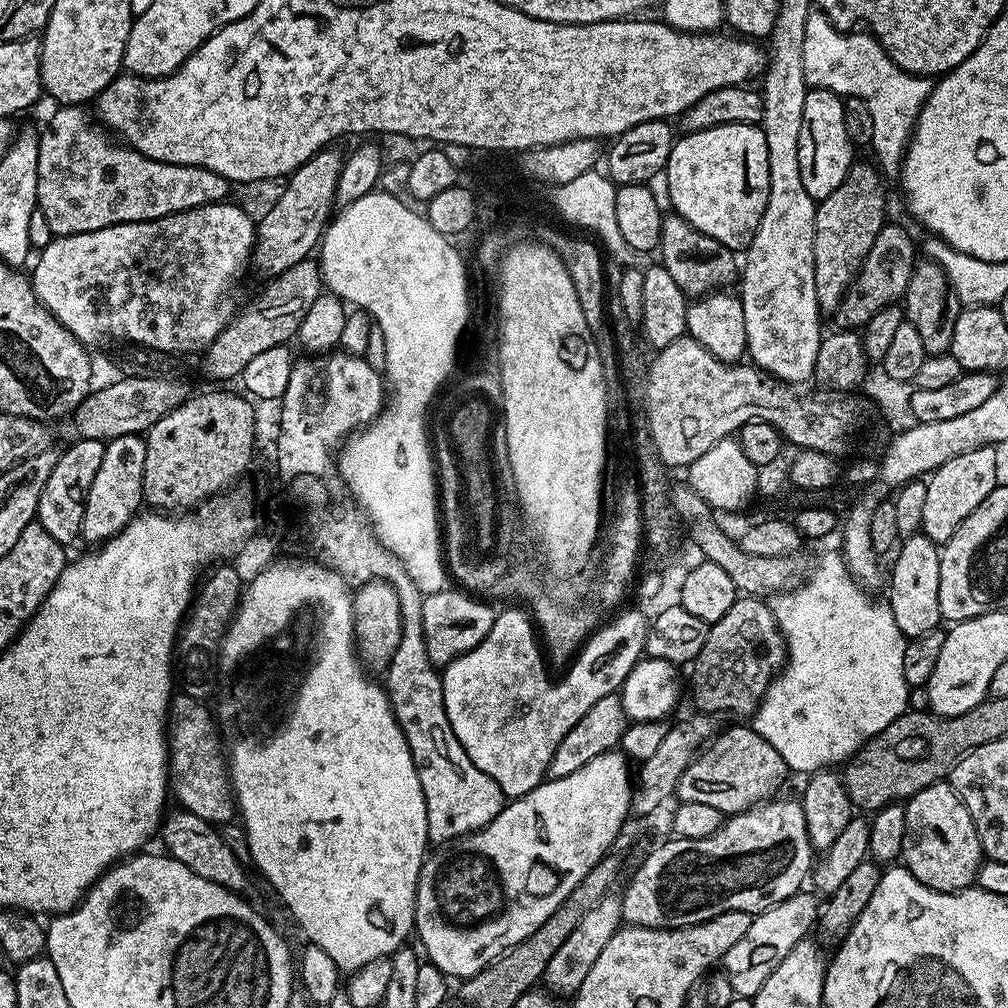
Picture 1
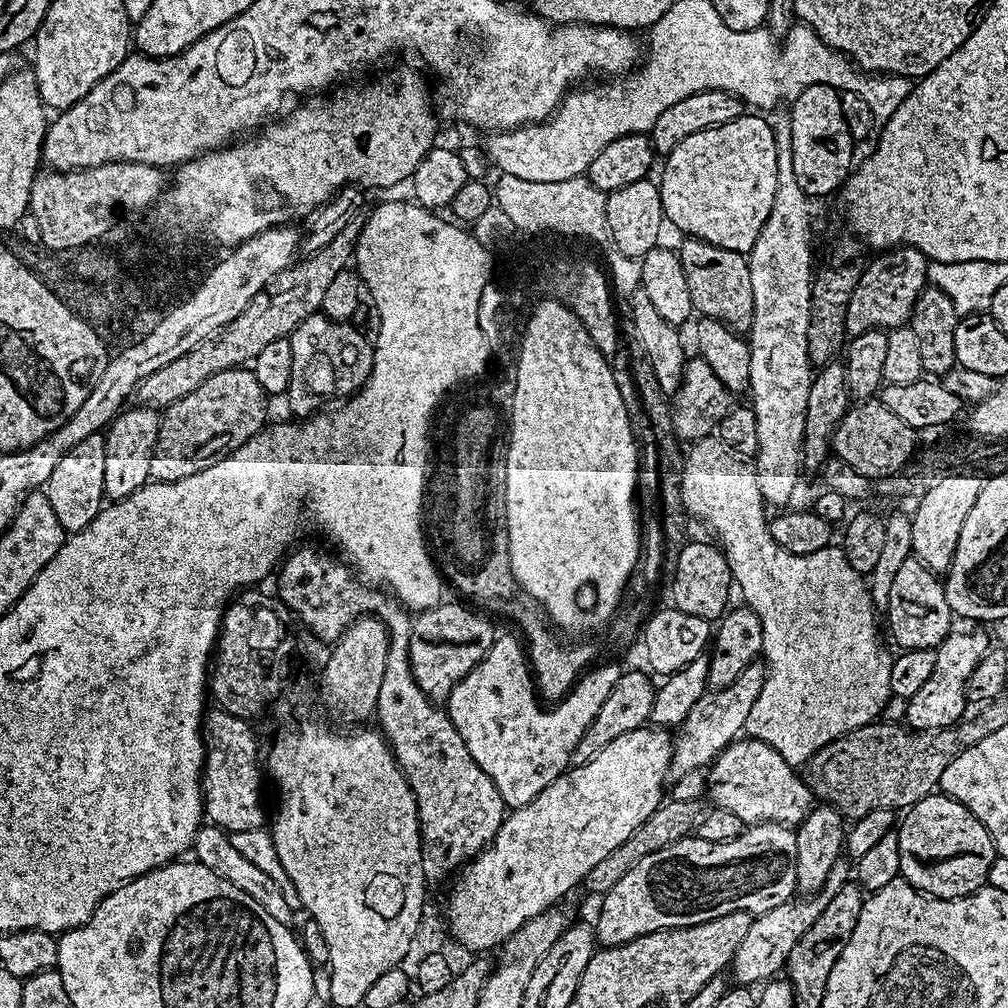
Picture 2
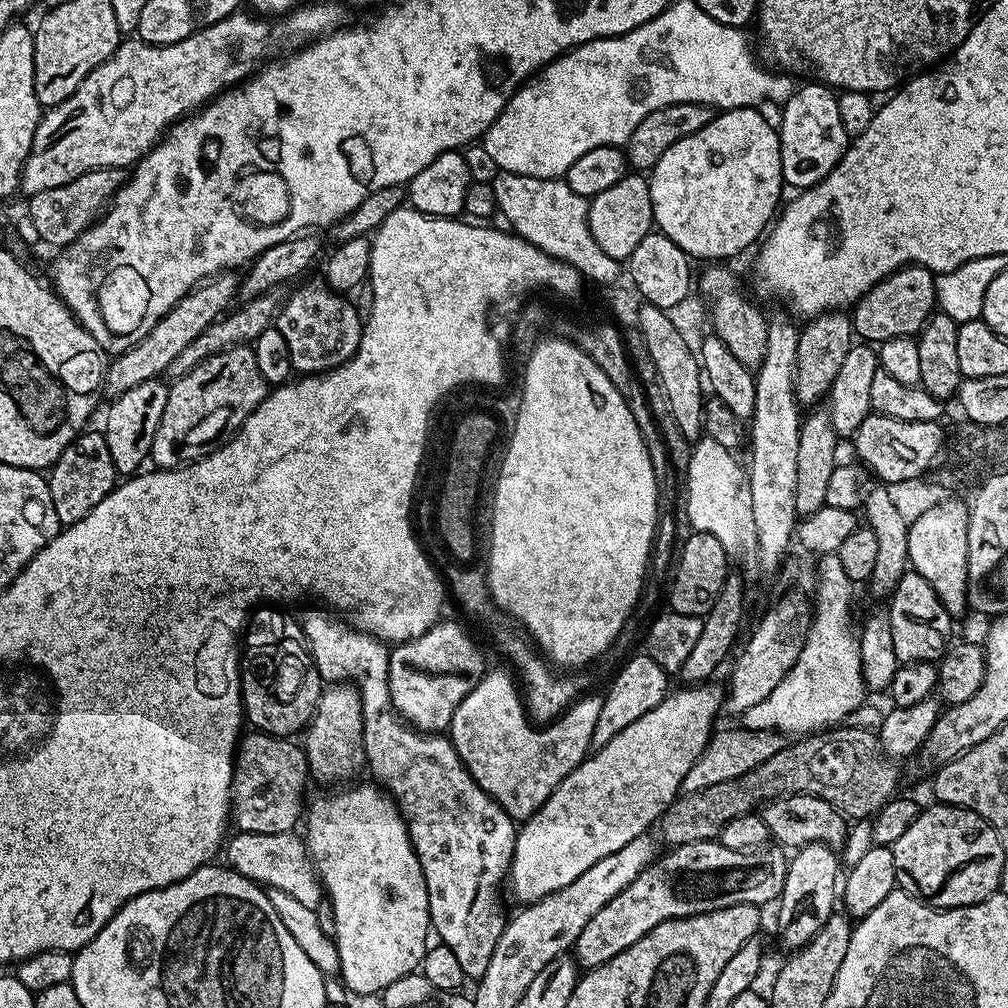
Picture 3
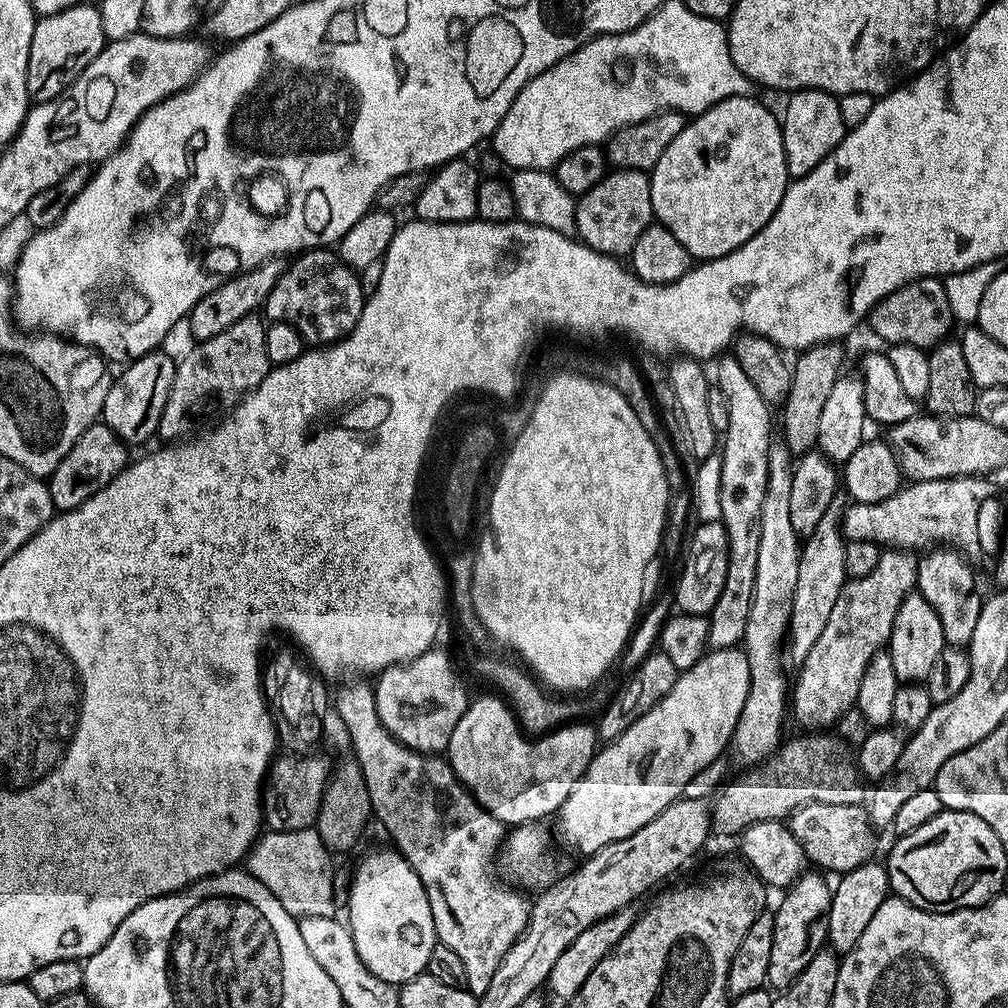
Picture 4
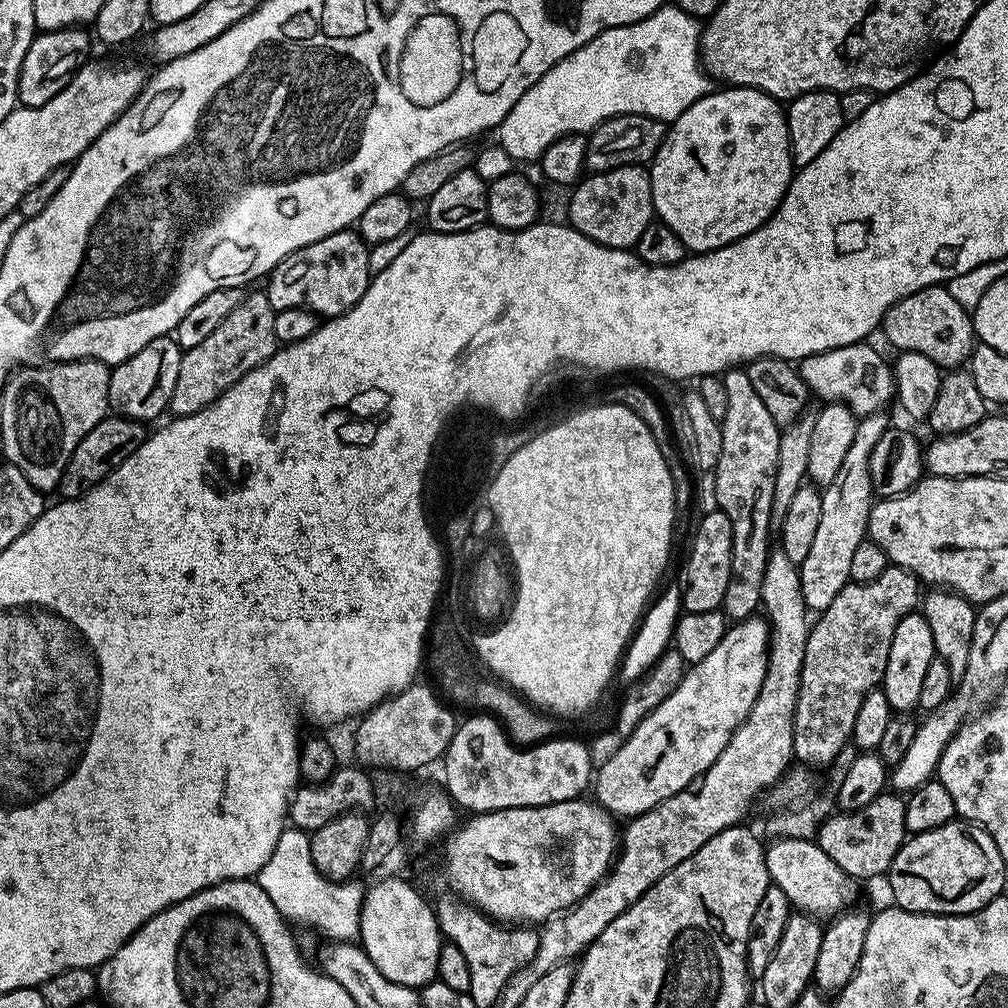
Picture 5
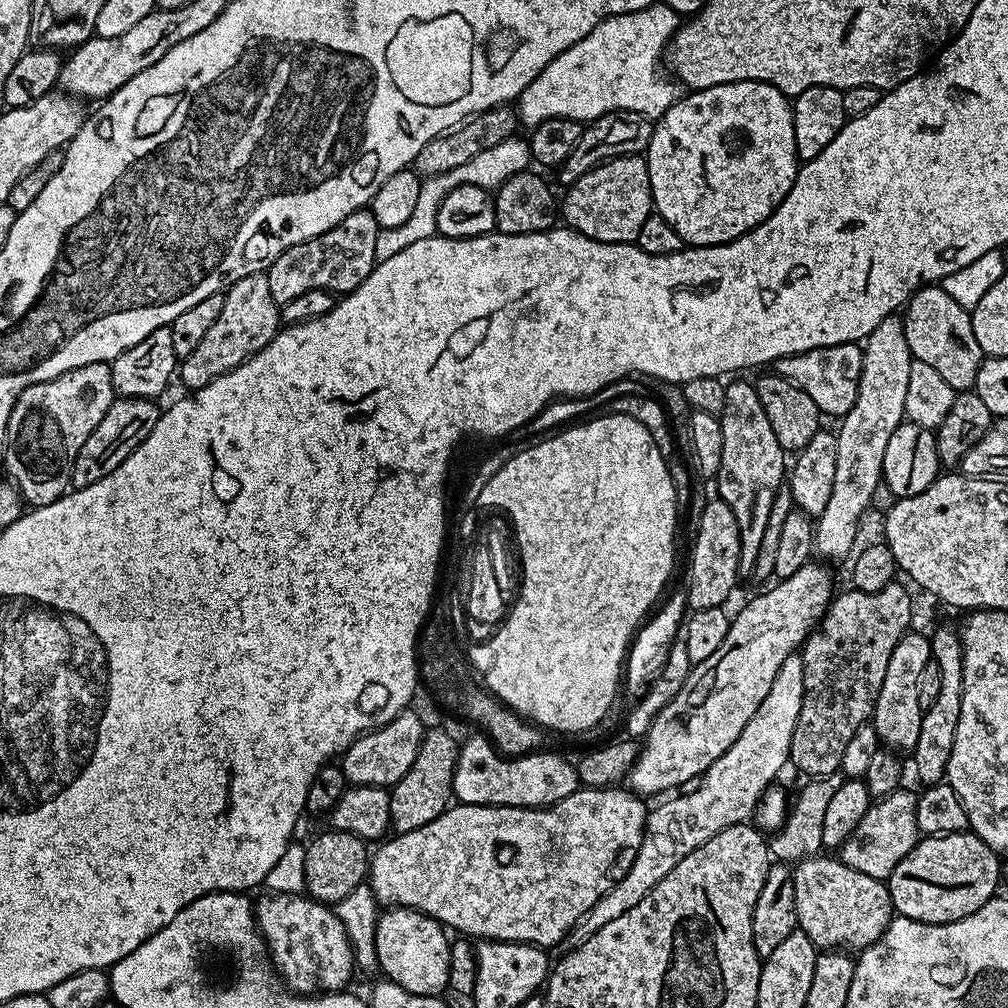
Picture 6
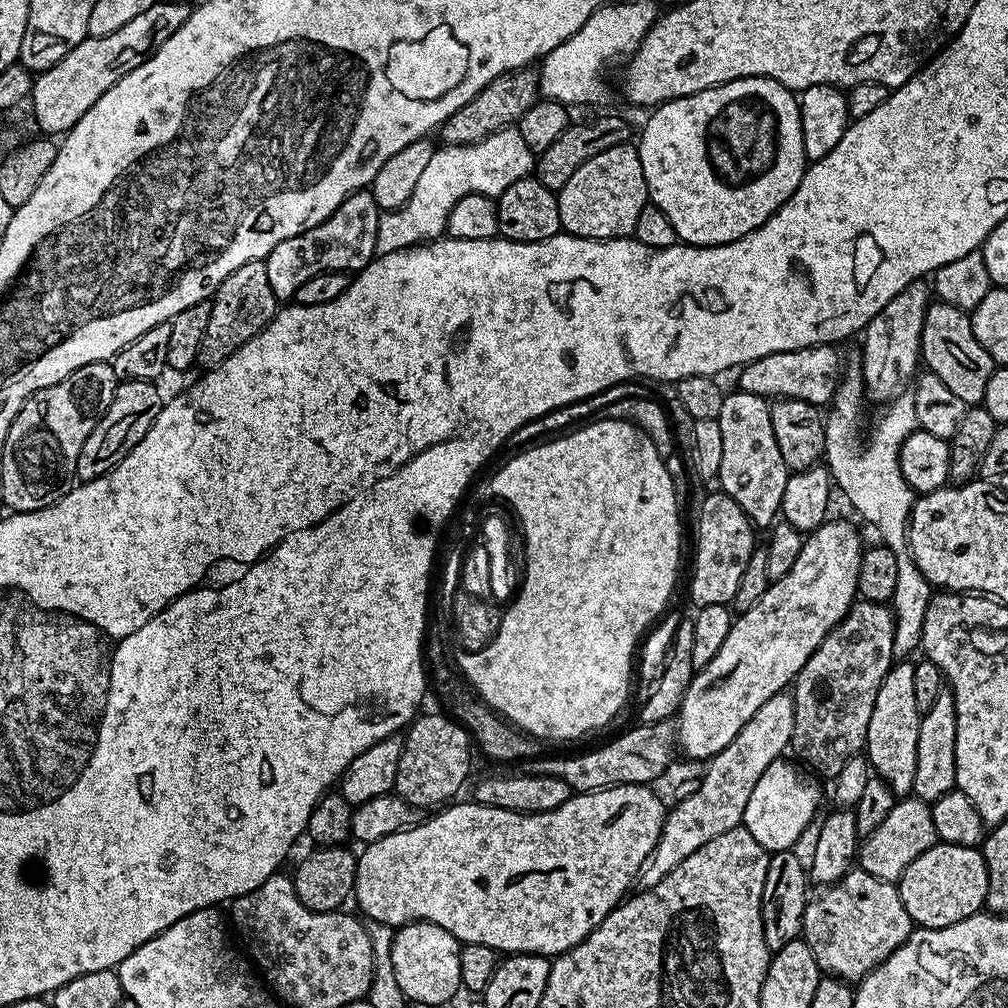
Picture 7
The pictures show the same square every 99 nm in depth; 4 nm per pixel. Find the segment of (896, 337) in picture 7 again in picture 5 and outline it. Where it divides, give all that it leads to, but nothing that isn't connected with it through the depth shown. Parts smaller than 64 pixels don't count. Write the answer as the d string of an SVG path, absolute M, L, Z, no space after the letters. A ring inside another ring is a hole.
M864 418L856 425L854 442L850 442L850 450L846 450L846 458L842 458L842 466L838 474L834 474L834 482L830 482L822 492L822 518L818 518L818 531L814 534L814 546L810 546L810 554L798 565L800 585L804 601L809 613L825 612L838 598L844 585L850 580L850 562L854 562L854 550L865 543L868 530L868 515L874 505L872 479L869 474L870 454L882 438L886 424L876 420L880 418Z

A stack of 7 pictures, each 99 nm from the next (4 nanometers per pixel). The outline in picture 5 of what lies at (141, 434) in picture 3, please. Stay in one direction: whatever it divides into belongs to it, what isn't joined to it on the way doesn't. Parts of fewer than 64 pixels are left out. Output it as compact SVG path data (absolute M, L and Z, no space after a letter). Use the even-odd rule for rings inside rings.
M159 336L154 342L146 342L138 354L126 358L122 363L111 369L110 390L108 391L108 407L117 416L126 416L130 420L149 422L155 416L169 411L168 403L174 394L174 382L178 382L178 366L182 366L184 352L180 344L171 336Z

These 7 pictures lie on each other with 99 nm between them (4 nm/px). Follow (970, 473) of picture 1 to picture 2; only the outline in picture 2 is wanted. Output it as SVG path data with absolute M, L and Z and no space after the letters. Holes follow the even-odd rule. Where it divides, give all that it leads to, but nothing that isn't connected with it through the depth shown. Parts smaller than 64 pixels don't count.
M976 474L947 476L930 486L930 490L915 501L916 512L911 513L914 530L912 556L921 560L931 572L947 573L954 558L954 546L958 546L958 534L962 534L962 522L966 522L966 514L970 514L978 499L981 483L981 477Z

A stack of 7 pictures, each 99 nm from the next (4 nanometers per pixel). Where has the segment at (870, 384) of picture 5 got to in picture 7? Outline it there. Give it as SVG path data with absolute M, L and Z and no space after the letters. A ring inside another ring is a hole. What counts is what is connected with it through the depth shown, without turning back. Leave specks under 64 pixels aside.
M819 344L778 354L766 354L739 369L739 391L765 398L798 398L817 406L828 406L842 379L842 360L830 344Z

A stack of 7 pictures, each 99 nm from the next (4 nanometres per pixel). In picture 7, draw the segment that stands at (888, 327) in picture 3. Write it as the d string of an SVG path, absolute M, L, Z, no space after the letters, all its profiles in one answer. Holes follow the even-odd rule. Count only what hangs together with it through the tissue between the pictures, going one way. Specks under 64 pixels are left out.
M943 302L933 303L922 326L920 355L927 371L938 374L947 388L962 398L965 406L983 405L986 382L990 382L992 377L994 361L992 355L976 341L972 317L967 311Z

